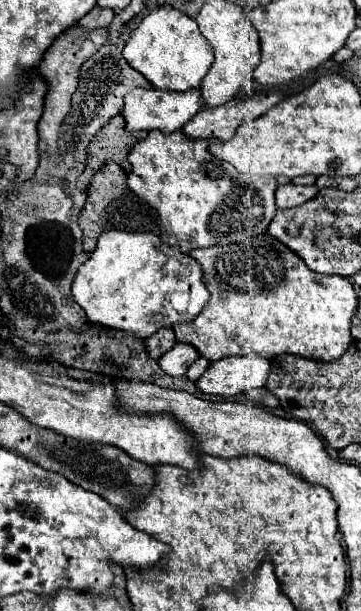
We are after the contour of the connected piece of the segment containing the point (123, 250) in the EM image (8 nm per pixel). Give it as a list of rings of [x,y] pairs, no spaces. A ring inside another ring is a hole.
[[[107,230],[99,236],[95,252],[77,270],[73,282],[73,298],[85,310],[87,320],[111,326],[147,338],[163,326],[173,326],[177,322],[187,322],[195,318],[209,300],[209,292],[203,286],[203,270],[189,254],[183,254],[177,246],[167,246],[153,232],[123,232]]]

